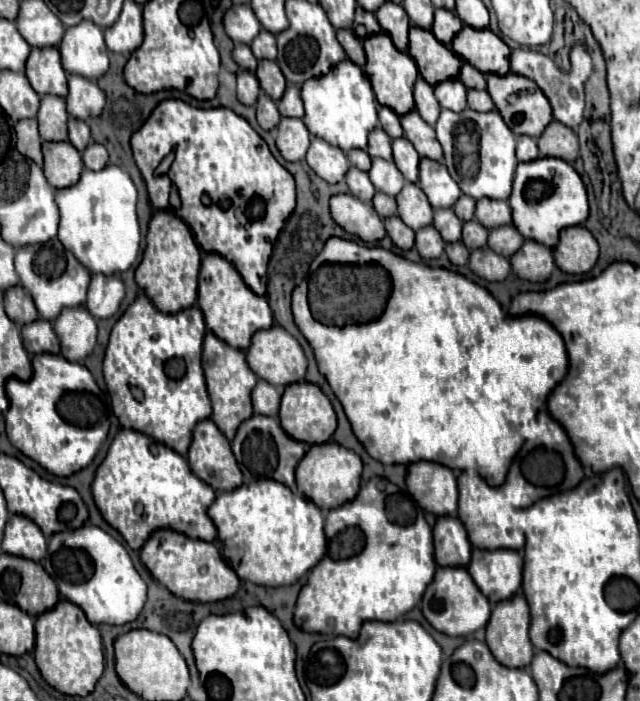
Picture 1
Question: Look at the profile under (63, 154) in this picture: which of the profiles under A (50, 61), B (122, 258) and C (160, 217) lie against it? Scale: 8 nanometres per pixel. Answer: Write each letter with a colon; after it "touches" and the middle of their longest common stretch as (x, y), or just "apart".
A: apart
B: touches (74, 183)
C: apart

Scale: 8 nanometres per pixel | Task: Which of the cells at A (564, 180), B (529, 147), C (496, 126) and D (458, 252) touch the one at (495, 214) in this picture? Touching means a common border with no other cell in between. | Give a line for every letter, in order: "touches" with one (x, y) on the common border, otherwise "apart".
A: touches (511, 212)
B: apart
C: touches (492, 198)
D: apart

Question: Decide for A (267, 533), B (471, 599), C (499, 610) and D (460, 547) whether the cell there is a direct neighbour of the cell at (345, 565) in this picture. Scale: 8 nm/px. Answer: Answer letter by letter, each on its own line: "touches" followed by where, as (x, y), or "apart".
A: touches (326, 545)
B: touches (426, 586)
C: apart
D: touches (433, 547)

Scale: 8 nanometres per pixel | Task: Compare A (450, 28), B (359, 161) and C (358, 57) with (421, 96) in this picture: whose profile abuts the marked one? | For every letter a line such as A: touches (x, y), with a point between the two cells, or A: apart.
A: apart
B: apart
C: apart

